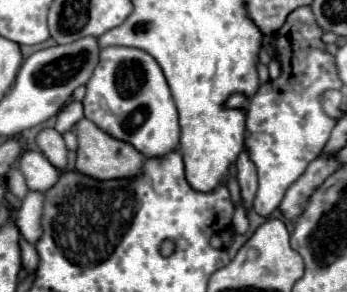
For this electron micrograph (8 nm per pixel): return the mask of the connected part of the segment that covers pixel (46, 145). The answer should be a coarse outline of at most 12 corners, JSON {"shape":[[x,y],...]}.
{"shape":[[55,129],[41,131],[37,145],[55,169],[67,169],[67,147]]}

